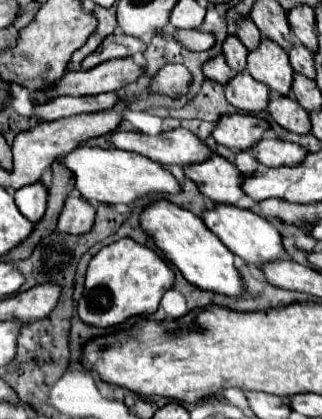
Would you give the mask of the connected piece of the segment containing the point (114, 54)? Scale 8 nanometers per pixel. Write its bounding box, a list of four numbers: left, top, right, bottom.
[81,32,143,70]

